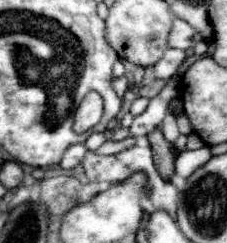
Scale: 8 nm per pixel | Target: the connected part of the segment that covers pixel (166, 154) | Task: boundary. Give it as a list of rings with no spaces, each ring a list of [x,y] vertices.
[[[154,129],[150,135],[148,135],[148,141],[152,145],[152,151],[154,151],[154,165],[156,169],[160,171],[160,175],[164,179],[170,179],[174,175],[174,147],[172,143],[168,143],[162,135],[160,129]]]

